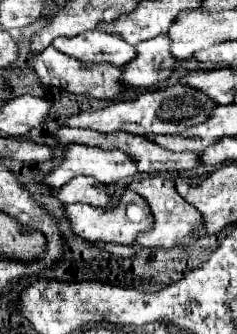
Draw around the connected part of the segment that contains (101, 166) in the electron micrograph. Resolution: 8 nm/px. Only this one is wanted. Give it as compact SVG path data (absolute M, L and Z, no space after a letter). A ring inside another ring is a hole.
M68 145L60 167L40 177L40 181L60 189L66 181L78 175L90 175L96 181L110 185L118 181L130 181L138 175L138 163L134 157L120 149L102 149L90 145Z

